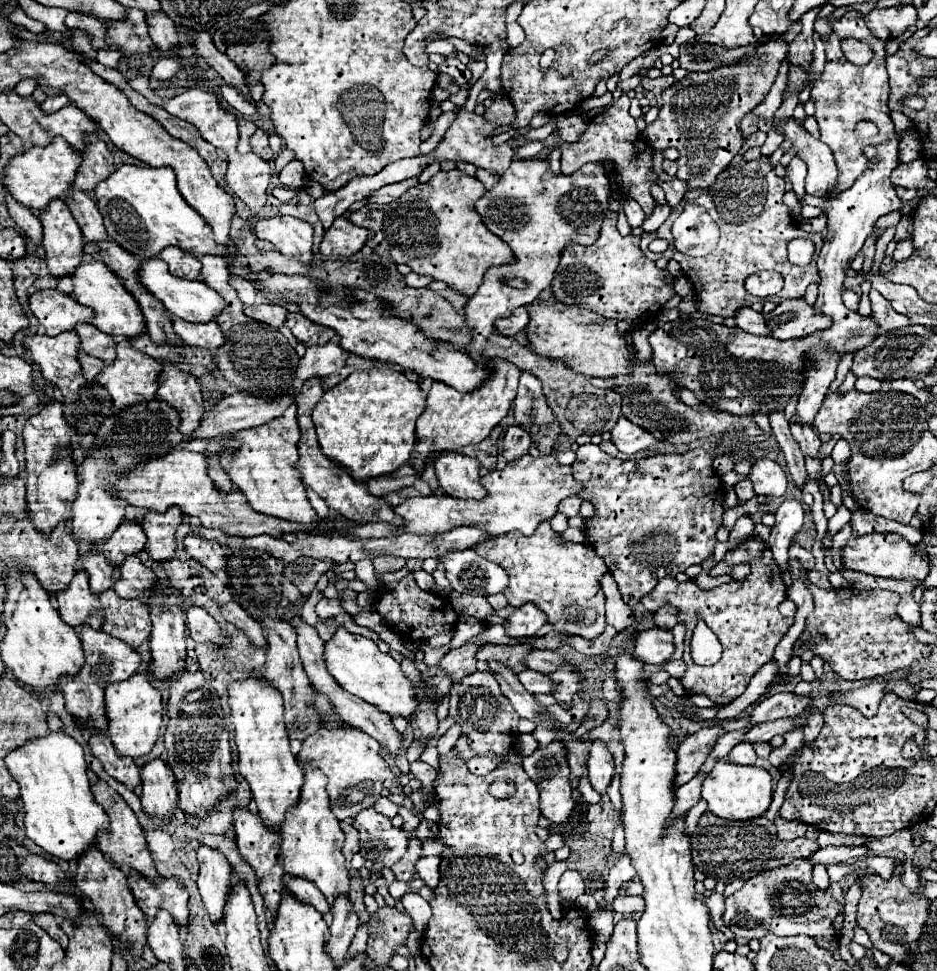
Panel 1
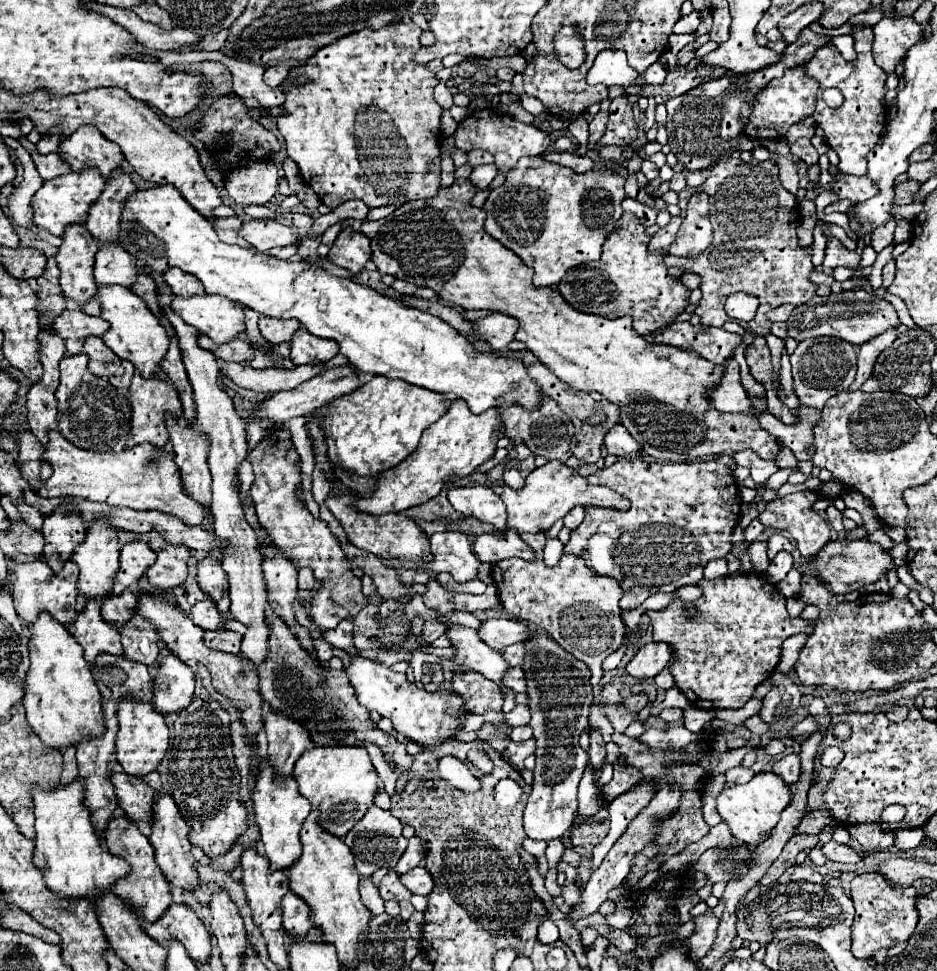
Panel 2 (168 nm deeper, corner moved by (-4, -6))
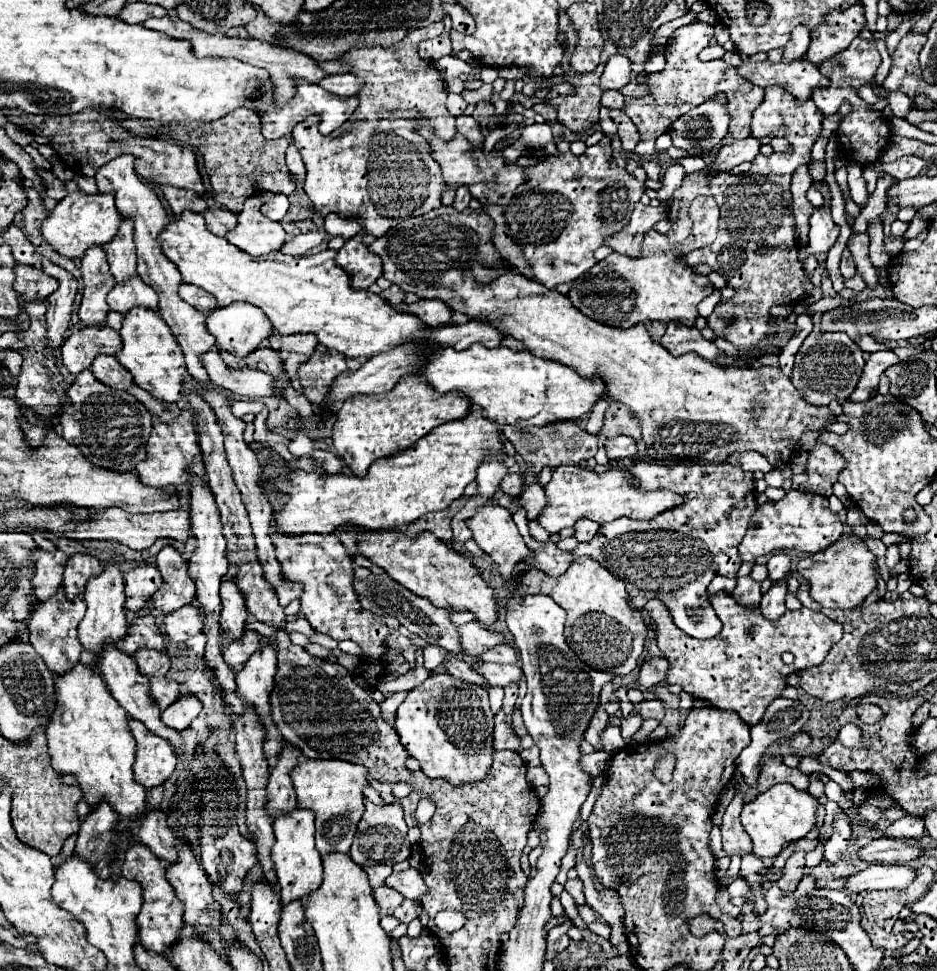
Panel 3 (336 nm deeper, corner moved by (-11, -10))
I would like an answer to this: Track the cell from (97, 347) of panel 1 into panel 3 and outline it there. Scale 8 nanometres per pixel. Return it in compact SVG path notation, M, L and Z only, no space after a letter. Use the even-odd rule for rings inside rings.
M100 355L94 359L92 373L96 379L100 379L104 385L112 389L128 389L132 385L132 375L118 363L116 357L110 355Z

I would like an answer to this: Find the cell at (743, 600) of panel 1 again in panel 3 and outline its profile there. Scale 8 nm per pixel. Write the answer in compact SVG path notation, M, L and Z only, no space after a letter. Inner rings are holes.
M724 591L714 595L714 611L724 629L708 641L690 639L684 635L674 625L662 601L650 601L644 609L656 621L656 641L670 663L666 681L682 685L682 689L694 699L704 699L716 709L736 711L750 727L764 719L768 705L776 697L782 697L786 677L790 673L820 665L828 651L842 639L842 625L822 613L800 607L798 611L786 611L782 619L770 623L768 619L762 619L760 611L740 607L734 597ZM786 651L794 655L792 665L782 661L782 653Z

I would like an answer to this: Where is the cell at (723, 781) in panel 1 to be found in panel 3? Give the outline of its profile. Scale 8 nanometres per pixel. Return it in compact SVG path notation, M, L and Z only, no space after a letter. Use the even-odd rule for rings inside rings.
M778 783L766 793L760 793L754 801L742 807L742 825L754 843L756 857L776 857L790 841L804 839L818 821L818 801L808 793L788 783Z

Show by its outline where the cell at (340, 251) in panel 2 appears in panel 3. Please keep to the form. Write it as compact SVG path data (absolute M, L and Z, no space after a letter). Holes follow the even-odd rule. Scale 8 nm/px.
M362 235L344 243L336 255L336 265L350 275L350 285L354 289L368 289L382 275L382 261L364 247Z

